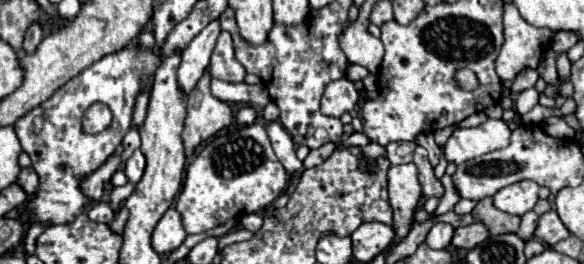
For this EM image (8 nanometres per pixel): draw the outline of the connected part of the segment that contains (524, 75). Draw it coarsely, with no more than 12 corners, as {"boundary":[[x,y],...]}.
{"boundary":[[525,68],[517,74],[511,90],[515,94],[533,88],[537,70]]}

